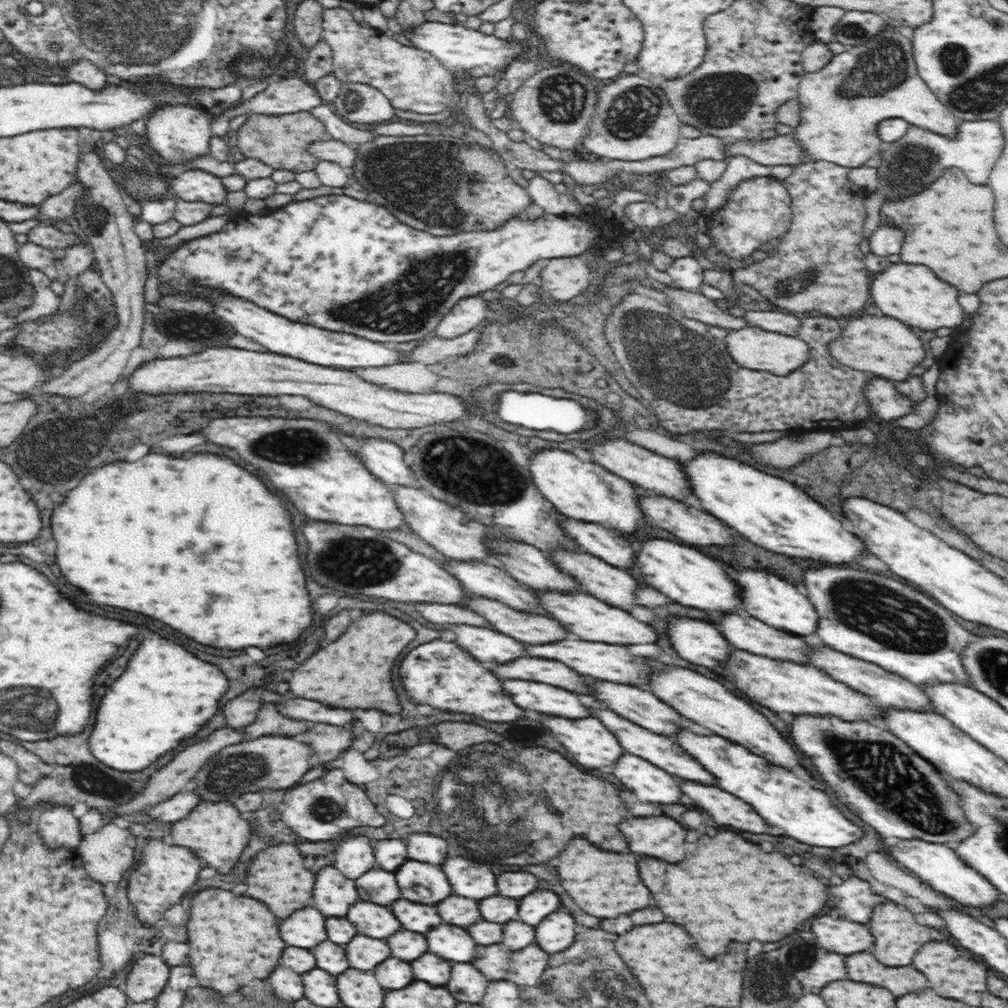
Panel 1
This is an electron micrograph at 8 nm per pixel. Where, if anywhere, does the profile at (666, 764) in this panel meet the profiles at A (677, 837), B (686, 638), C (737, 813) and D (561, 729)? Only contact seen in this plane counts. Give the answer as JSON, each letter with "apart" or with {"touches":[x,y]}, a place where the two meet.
{"A":"apart","B":"apart","C":{"touches":[698,782]},"D":{"touches":[611,733]}}

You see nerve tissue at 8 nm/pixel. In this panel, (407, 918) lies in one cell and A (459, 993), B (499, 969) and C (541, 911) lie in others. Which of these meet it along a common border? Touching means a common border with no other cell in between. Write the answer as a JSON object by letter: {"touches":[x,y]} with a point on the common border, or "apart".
{"A":"apart","B":"apart","C":"apart"}

